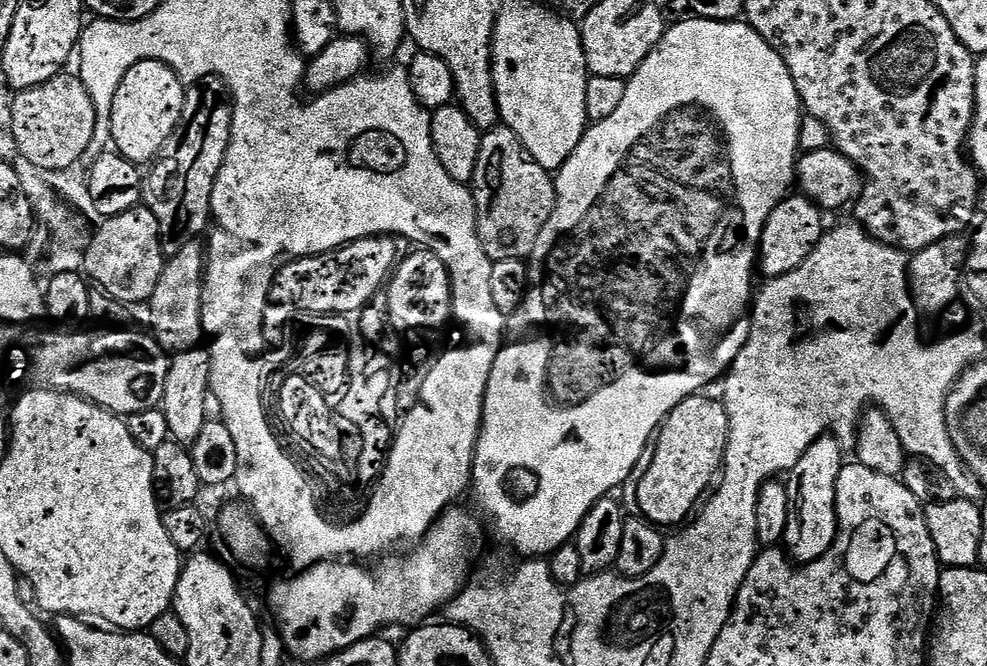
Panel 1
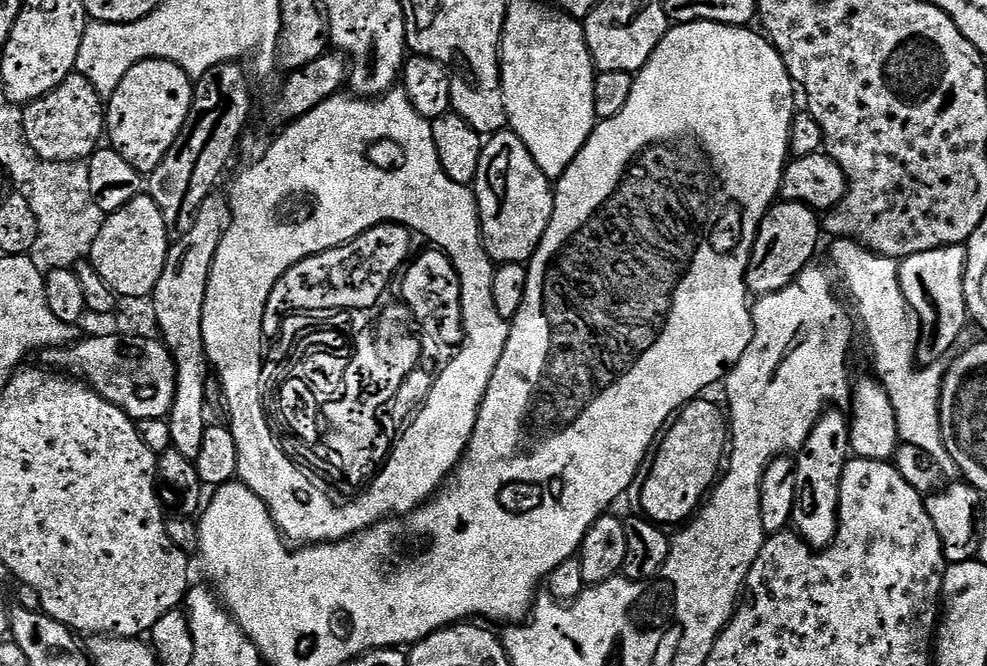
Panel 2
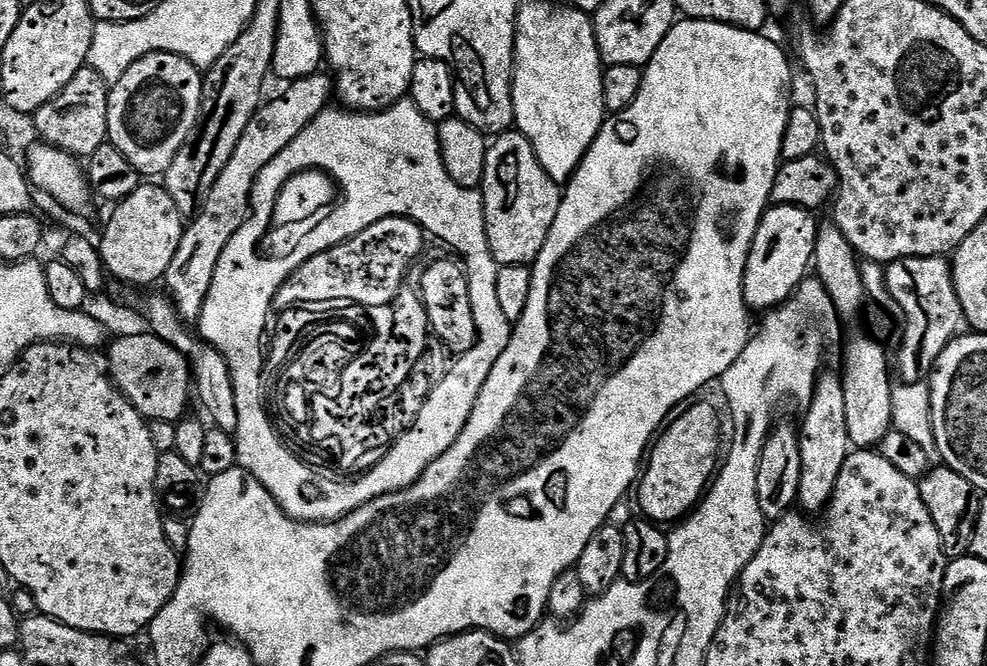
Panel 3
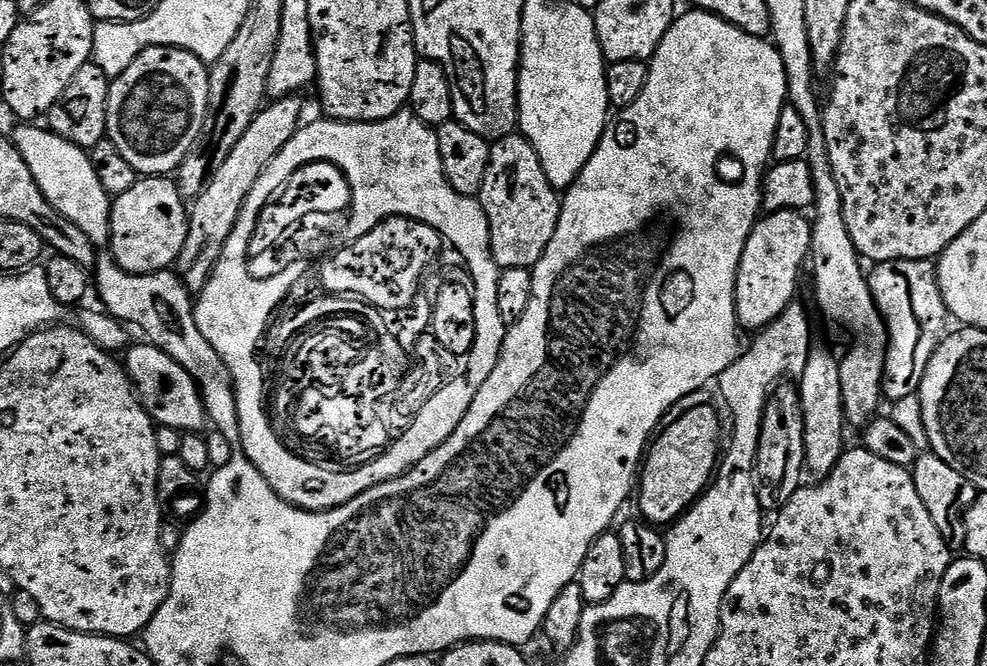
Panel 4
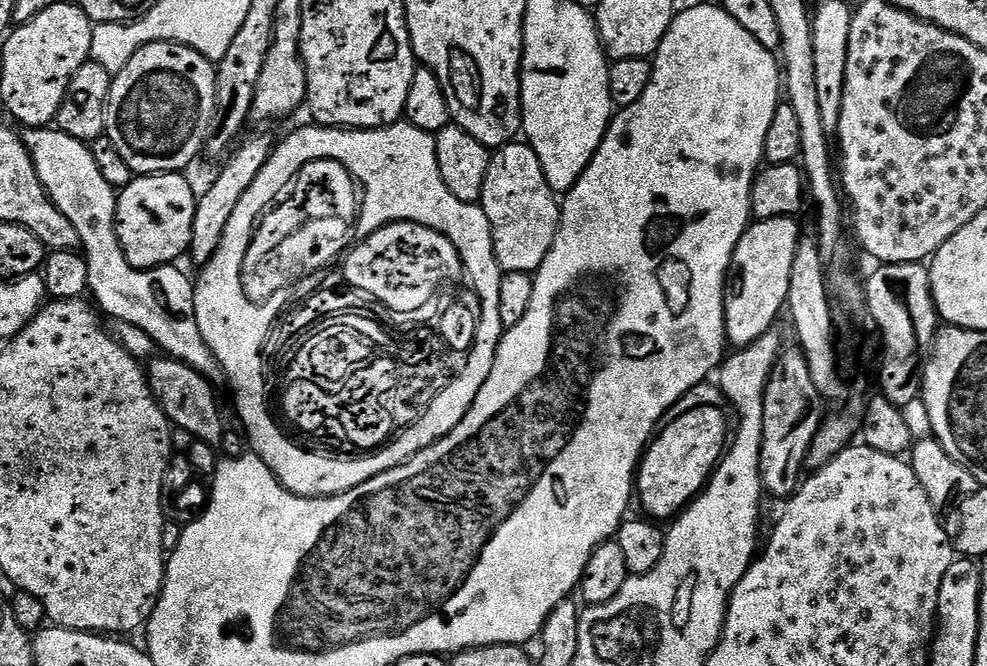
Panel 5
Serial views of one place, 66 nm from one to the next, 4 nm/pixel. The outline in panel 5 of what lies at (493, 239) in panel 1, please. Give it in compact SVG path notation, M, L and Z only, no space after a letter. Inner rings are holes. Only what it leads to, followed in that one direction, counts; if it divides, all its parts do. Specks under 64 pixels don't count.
M527 142L503 144L491 153L479 205L490 218L494 254L503 272L535 272L546 262L560 229L561 201L546 182L542 162Z

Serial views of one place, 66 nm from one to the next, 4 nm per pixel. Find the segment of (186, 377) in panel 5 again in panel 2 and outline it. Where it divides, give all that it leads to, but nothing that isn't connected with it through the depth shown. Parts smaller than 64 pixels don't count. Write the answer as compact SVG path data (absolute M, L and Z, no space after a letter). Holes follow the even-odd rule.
M89 336L72 347L47 349L43 356L45 365L79 373L89 388L137 422L150 418L163 420L172 410L176 394L176 364L168 345L159 339Z

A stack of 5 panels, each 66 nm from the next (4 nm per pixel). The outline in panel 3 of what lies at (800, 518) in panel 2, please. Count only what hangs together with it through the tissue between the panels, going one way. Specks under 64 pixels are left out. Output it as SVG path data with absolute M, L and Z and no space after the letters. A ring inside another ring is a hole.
M839 375L819 377L816 394L807 405L804 425L799 425L800 453L802 454L802 478L798 486L798 508L801 513L812 514L815 508L823 509L834 494L838 474L850 451L846 434L846 398L844 381Z

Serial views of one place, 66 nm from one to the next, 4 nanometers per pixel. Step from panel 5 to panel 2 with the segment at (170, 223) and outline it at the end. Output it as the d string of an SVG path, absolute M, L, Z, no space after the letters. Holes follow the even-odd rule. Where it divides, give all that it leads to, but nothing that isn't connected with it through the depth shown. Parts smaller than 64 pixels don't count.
M142 194L118 211L105 215L102 230L92 246L90 263L117 297L151 297L168 261L168 220L169 217L150 194Z

